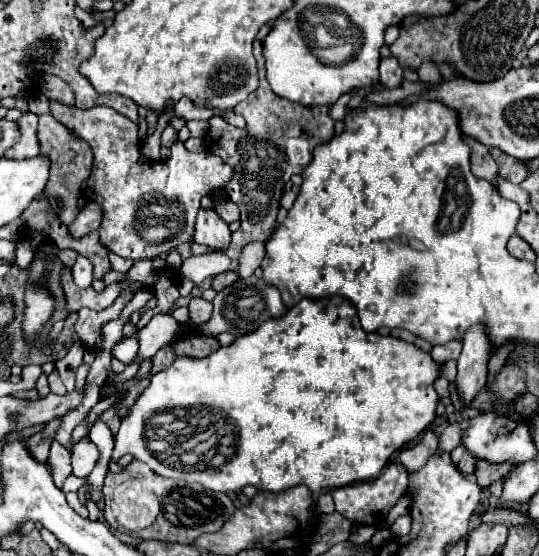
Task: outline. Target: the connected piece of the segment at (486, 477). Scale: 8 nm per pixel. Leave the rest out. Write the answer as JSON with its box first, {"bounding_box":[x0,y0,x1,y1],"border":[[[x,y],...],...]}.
{"bounding_box":[475,461,513,487],"border":[[[479,461],[475,469],[475,477],[479,485],[489,487],[493,481],[507,477],[507,473],[513,469],[511,463],[489,463],[489,461]]]}

